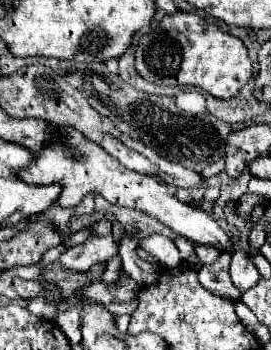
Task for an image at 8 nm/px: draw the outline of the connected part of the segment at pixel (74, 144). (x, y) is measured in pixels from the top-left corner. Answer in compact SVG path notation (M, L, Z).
M50 125L48 127L54 135L50 143L44 143L40 151L34 151L32 165L18 169L16 175L26 181L28 185L52 185L58 183L62 187L60 197L52 203L58 207L76 207L88 193L98 193L106 201L122 207L132 207L142 213L148 213L156 217L160 223L164 223L174 233L196 241L200 245L216 247L218 251L232 253L232 239L226 235L226 231L204 211L194 209L180 201L174 193L170 193L168 185L154 177L146 177L140 173L134 173L126 169L120 161L116 161L112 155L108 155L98 143L92 143L82 133L76 133L76 129L68 129L68 125Z

